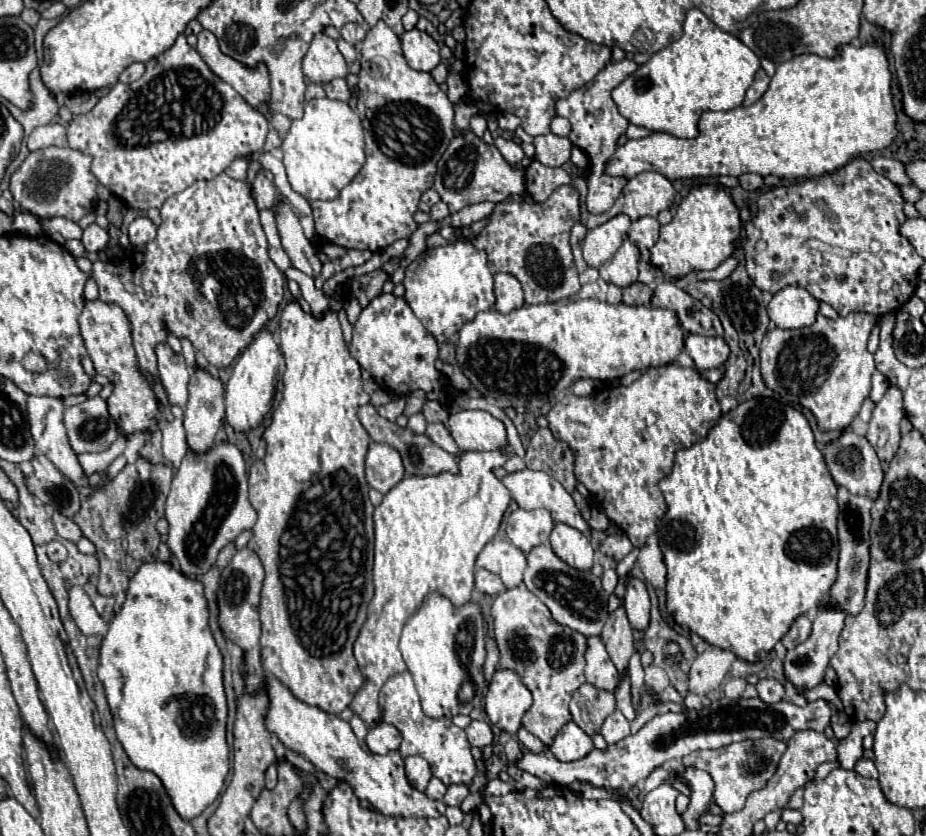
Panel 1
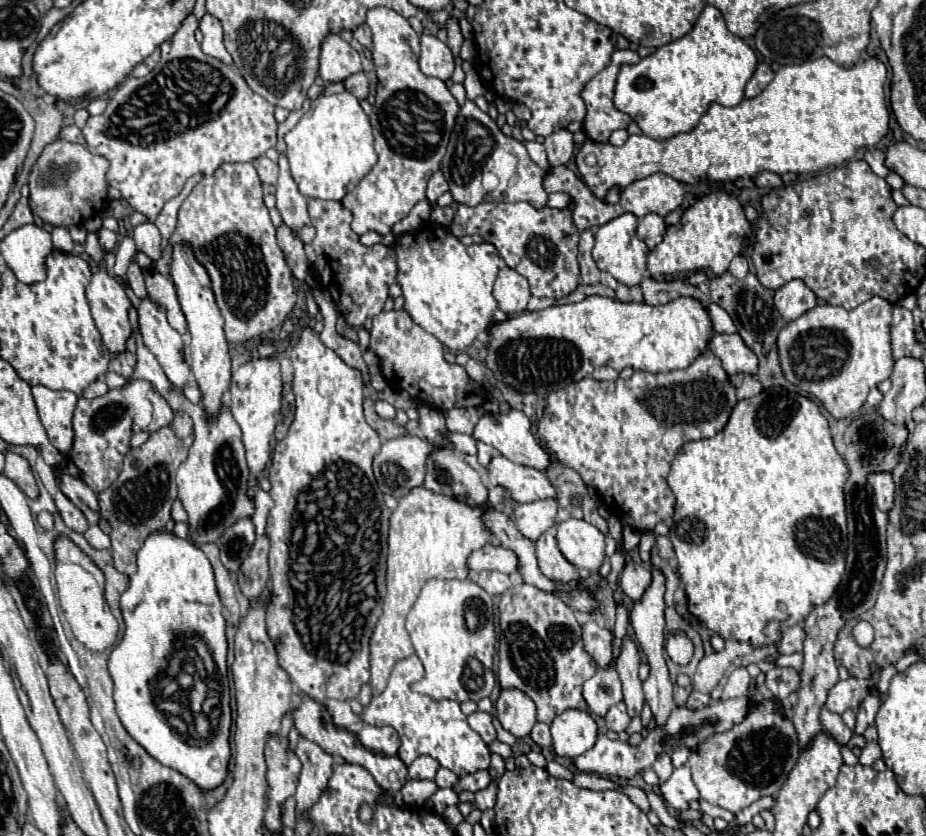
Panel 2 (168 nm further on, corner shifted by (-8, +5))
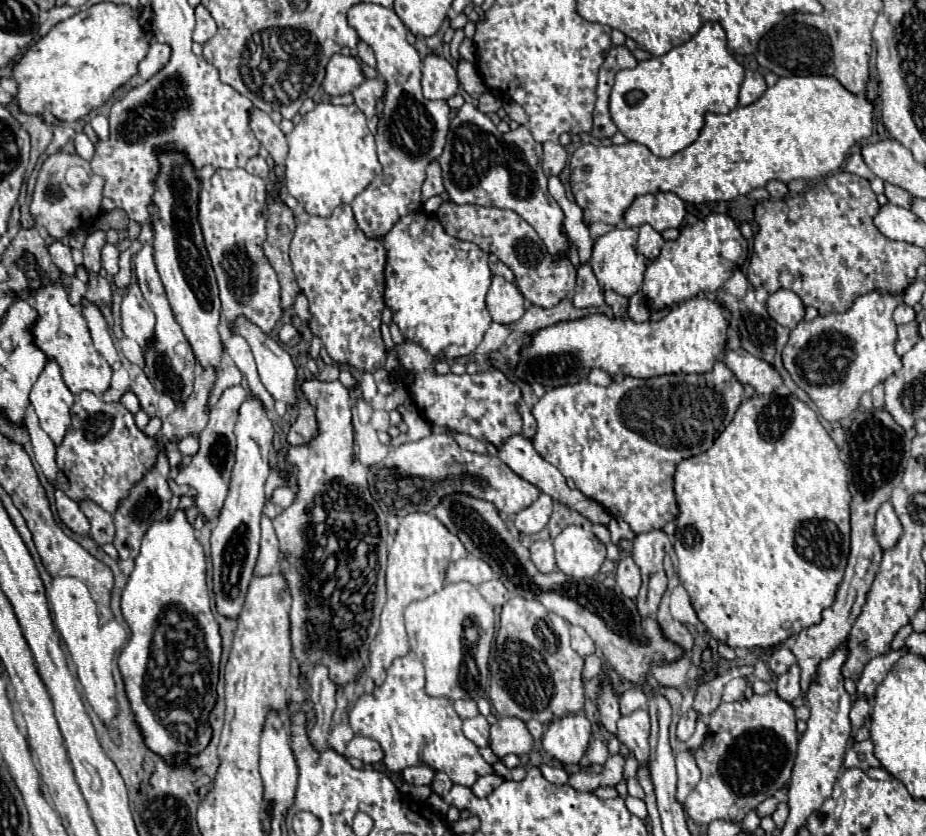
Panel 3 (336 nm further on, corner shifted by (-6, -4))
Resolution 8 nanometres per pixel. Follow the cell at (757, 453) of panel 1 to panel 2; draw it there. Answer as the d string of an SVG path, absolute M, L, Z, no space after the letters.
M773 388L773 400L771 400L771 390L761 392L753 398L739 400L737 406L733 408L733 414L725 428L717 432L713 438L707 440L697 440L697 442L687 442L683 448L677 452L671 472L669 472L669 488L677 496L675 504L675 514L673 514L673 526L671 526L671 542L679 560L679 576L687 592L687 604L689 612L697 616L701 622L707 624L709 630L717 632L725 640L733 638L739 642L747 642L751 646L767 646L767 644L777 644L783 630L789 626L795 626L807 618L807 614L827 602L843 572L845 572L845 550L847 550L847 518L845 518L845 498L843 498L843 484L849 476L845 460L837 454L833 440L831 440L831 430L827 424L827 418L821 414L819 406L797 394L797 392L787 392L785 388Z

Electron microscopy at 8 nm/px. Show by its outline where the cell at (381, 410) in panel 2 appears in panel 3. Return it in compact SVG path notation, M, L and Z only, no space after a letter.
M375 411L373 413L373 417L371 417L371 425L373 425L373 429L377 429L377 431L387 431L389 429L389 413L387 411Z

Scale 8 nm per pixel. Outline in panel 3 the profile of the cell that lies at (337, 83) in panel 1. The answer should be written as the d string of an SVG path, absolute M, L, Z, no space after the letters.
M365 79L363 85L353 89L355 105L365 113L367 119L375 115L375 101L383 97L383 91L385 91L385 83L381 79Z

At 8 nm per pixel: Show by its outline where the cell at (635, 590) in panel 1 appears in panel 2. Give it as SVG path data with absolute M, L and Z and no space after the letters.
M627 562L621 576L619 576L619 588L631 598L639 600L647 586L651 584L651 572L643 564L637 562Z

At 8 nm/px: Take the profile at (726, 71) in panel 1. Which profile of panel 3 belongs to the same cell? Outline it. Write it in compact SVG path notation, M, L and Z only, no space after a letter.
M707 21L687 43L615 75L609 101L611 119L627 139L667 159L699 137L705 113L729 113L739 105L737 95L743 79L745 69L731 55L723 27Z

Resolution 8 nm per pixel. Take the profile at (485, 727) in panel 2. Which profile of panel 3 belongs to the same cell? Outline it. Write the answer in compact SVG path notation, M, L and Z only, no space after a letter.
M477 715L473 719L465 719L463 721L463 733L479 749L489 747L489 723L487 723L487 719L483 715Z

